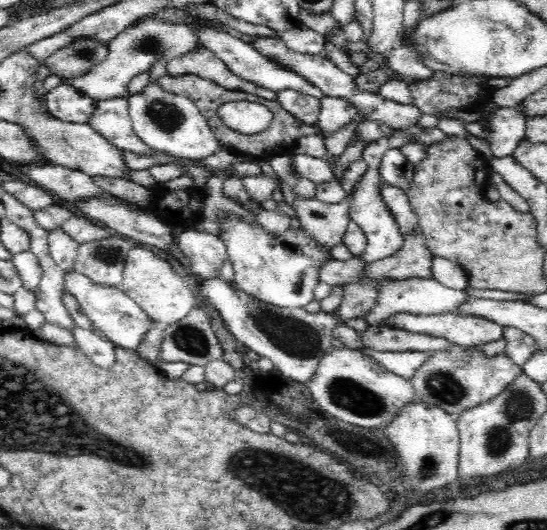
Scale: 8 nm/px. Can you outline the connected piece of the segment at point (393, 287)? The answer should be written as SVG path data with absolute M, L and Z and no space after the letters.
M414 278L403 281L384 281L380 285L380 294L377 295L377 304L367 314L366 322L371 325L385 325L391 315L399 313L440 315L455 312L461 308L461 302L467 302L469 294L466 290L449 289L434 279Z

